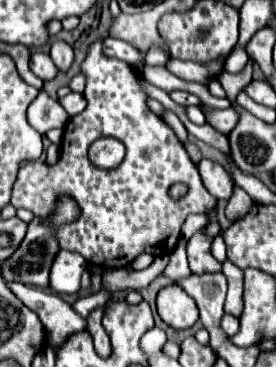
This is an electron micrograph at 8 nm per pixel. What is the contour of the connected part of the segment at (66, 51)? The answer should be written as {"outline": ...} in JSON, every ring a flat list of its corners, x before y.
{"outline":[[56,40,52,42,52,50,50,50,50,56,54,60,54,64,58,66,58,70,68,70,72,60,74,60,74,52,72,52,72,46,66,44,64,40]]}

